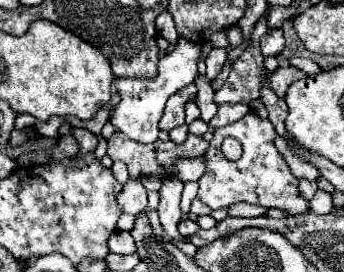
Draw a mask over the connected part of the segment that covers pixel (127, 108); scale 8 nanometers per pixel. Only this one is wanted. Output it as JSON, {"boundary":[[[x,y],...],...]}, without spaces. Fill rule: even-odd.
{"boundary":[[[179,38],[177,46],[159,60],[159,76],[155,80],[117,78],[115,86],[117,86],[117,94],[121,96],[121,102],[115,106],[115,110],[109,118],[109,122],[115,126],[115,130],[123,132],[125,136],[129,136],[141,144],[155,142],[157,134],[159,134],[157,124],[163,116],[163,108],[165,108],[167,98],[195,80],[199,60],[201,60],[201,44],[187,42],[187,40]]]}

